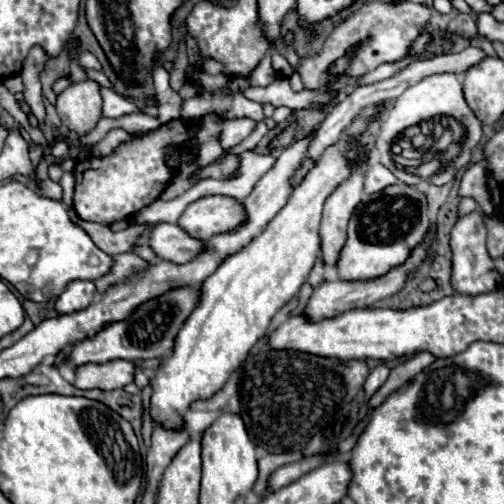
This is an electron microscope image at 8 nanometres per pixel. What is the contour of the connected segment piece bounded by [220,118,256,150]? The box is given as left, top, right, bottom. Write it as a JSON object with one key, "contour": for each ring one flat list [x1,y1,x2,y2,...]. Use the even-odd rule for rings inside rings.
{"contour":[[240,118,240,120,236,120,236,122,226,124,224,130,222,130,222,134,220,134,220,144,222,144,222,148,228,150,228,148,236,146,240,140,244,140,244,138,252,132,254,124,256,124,256,122,252,122,250,118]]}

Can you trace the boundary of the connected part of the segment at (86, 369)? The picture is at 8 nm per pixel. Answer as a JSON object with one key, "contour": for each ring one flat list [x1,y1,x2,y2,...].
{"contour":[[112,360,106,364,88,364,74,368,76,380,72,382,80,390,116,390,124,388,134,378,134,364,128,360]]}

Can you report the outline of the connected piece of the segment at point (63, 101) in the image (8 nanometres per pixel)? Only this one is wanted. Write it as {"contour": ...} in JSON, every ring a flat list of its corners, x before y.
{"contour":[[94,80,68,86,56,102,56,112,66,130,78,138,90,134,102,118,102,98]]}

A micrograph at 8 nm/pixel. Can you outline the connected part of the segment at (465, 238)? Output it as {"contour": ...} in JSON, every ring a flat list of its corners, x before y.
{"contour":[[476,208,474,212,462,216,452,228,452,236,450,236,450,246,452,246,452,286,460,294,492,292,492,290,498,290,500,284,502,284,502,276,498,274,498,270,494,268,492,258,488,256,486,236,488,236,488,228,484,224,484,214,482,214,480,208]]}

